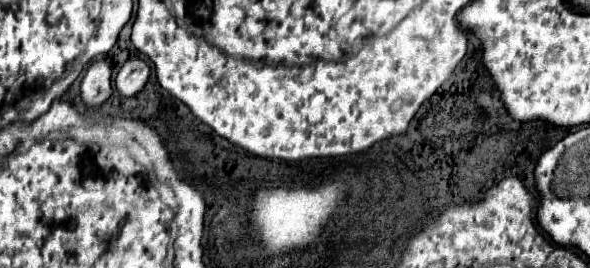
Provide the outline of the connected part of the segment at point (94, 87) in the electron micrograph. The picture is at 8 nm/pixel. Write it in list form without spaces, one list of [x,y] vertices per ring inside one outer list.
[[[97,60],[89,66],[81,80],[81,98],[87,106],[101,106],[111,96],[111,66],[107,60]]]

